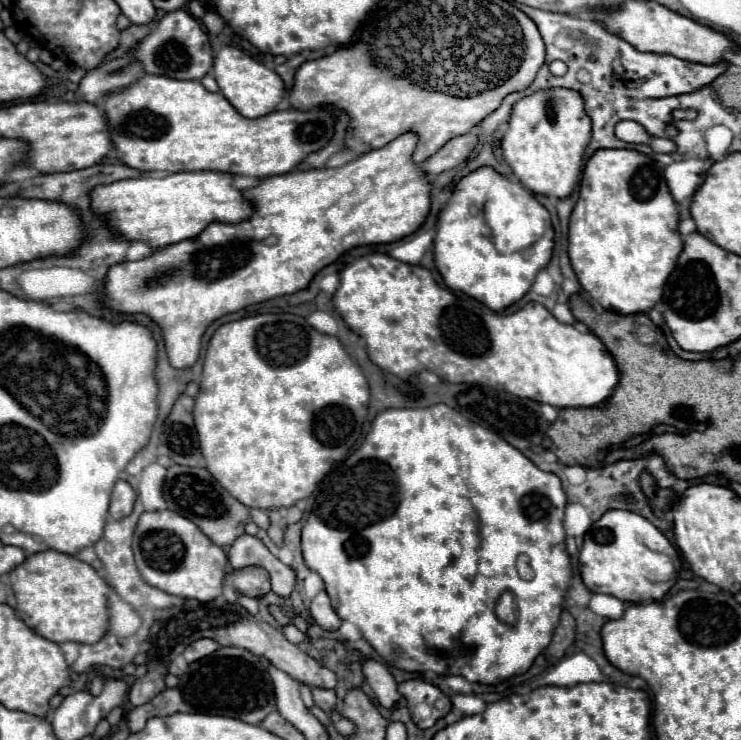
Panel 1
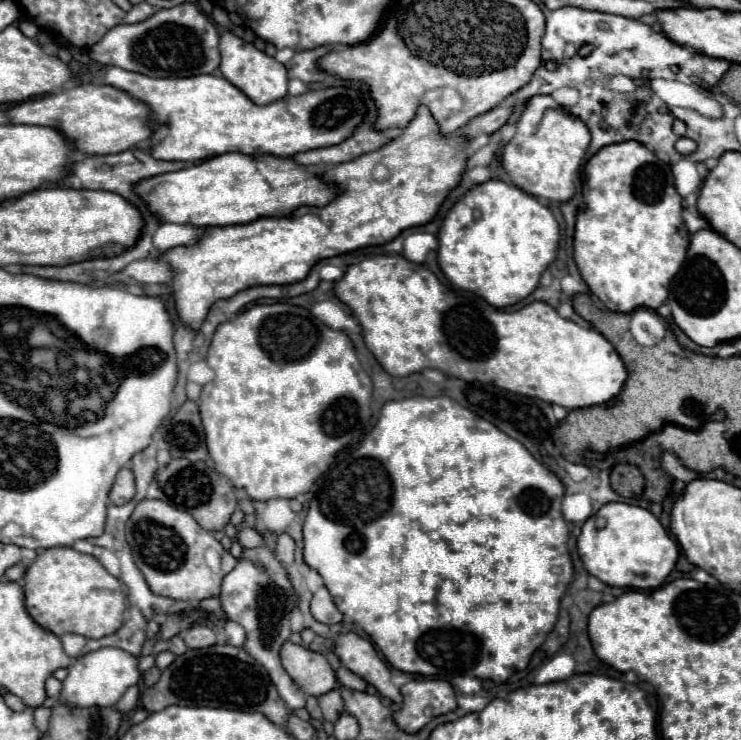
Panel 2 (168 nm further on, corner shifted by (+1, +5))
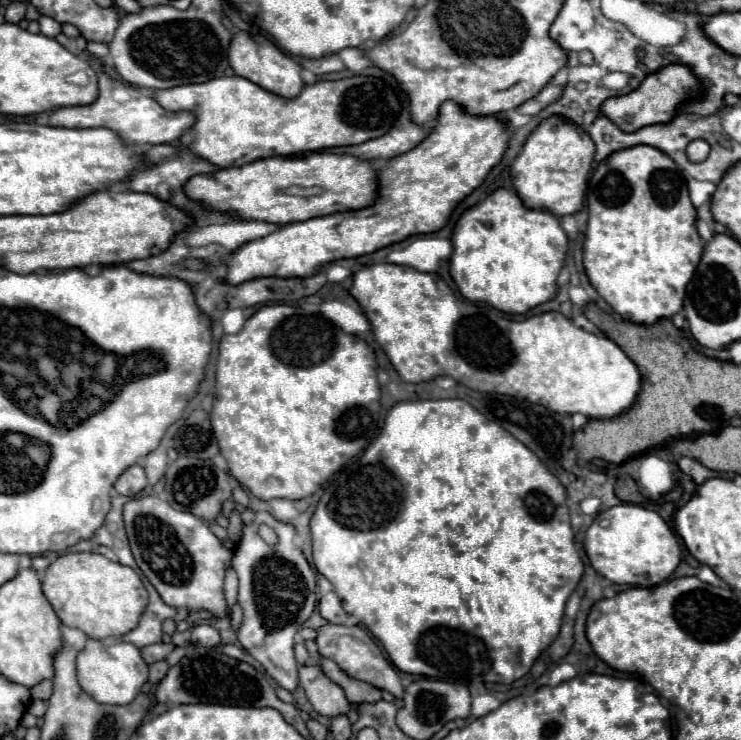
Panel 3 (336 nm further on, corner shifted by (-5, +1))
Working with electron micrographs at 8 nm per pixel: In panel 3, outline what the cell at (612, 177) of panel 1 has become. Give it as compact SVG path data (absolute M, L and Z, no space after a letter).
M649 145L617 151L595 167L589 179L587 203L589 223L583 243L583 265L597 293L631 323L651 325L679 313L685 289L703 255L703 239L695 227L697 215L687 195L687 181L675 161Z

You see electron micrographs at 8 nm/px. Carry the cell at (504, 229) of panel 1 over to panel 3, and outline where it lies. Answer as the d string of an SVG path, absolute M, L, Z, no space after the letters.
M499 189L481 205L465 211L455 225L451 241L451 277L465 299L483 301L503 313L521 315L541 303L551 301L557 295L557 277L567 253L567 233L561 229L555 215L547 211L525 209L515 191Z

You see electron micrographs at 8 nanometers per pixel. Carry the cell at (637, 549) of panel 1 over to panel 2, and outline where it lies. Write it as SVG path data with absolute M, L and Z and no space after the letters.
M607 503L591 515L583 523L577 549L587 573L605 585L639 591L653 591L661 587L679 557L677 543L667 535L657 517L643 507L627 503Z

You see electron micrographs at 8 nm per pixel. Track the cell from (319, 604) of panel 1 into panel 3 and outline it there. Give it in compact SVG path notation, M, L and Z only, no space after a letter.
M325 593L321 599L319 599L319 611L321 611L321 617L325 617L329 623L345 623L347 621L347 613L345 609L341 607L341 599L337 597L337 593Z

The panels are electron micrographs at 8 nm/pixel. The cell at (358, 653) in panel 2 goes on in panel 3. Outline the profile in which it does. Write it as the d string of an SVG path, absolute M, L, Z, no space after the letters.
M327 623L323 627L317 629L317 637L315 637L317 649L323 657L335 661L349 677L371 683L377 689L385 689L395 697L403 697L403 685L401 679L397 675L397 671L393 669L393 665L383 657L383 651L379 649L379 645L373 641L373 637L361 629L361 627L347 627L347 625L333 625Z

